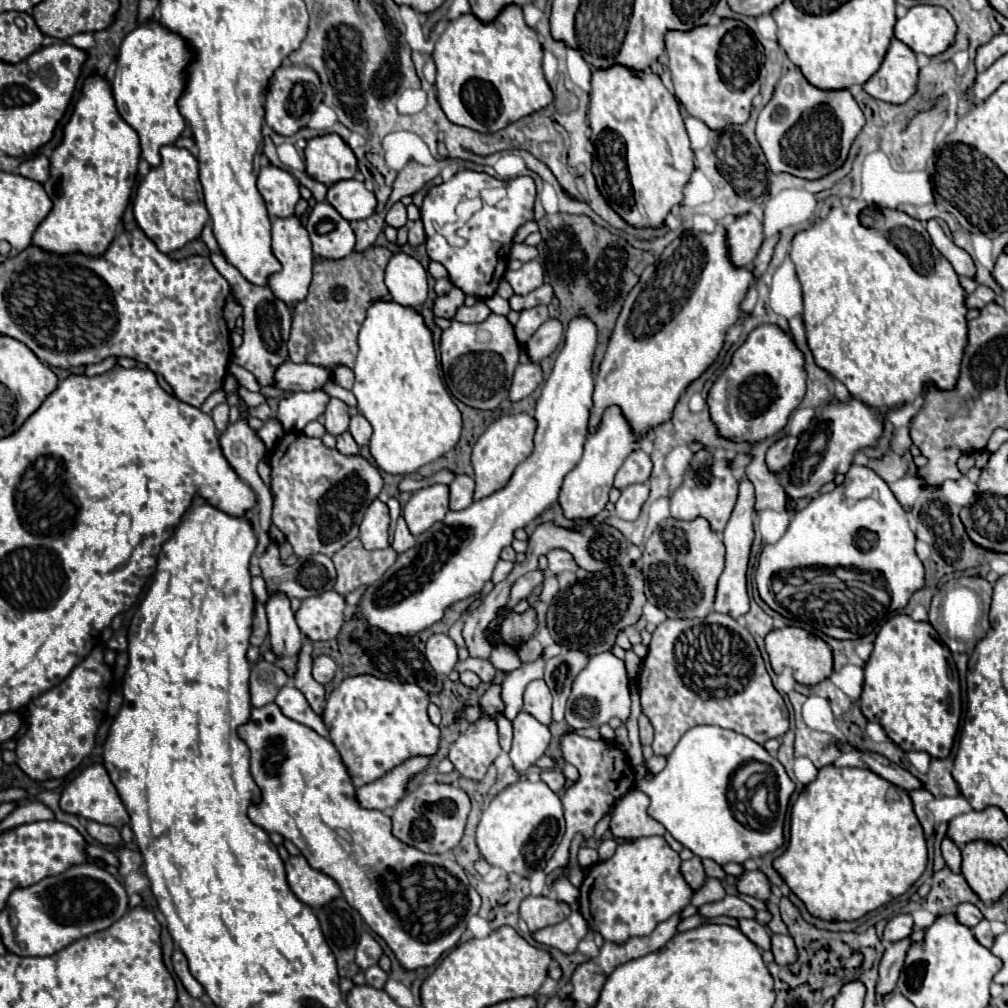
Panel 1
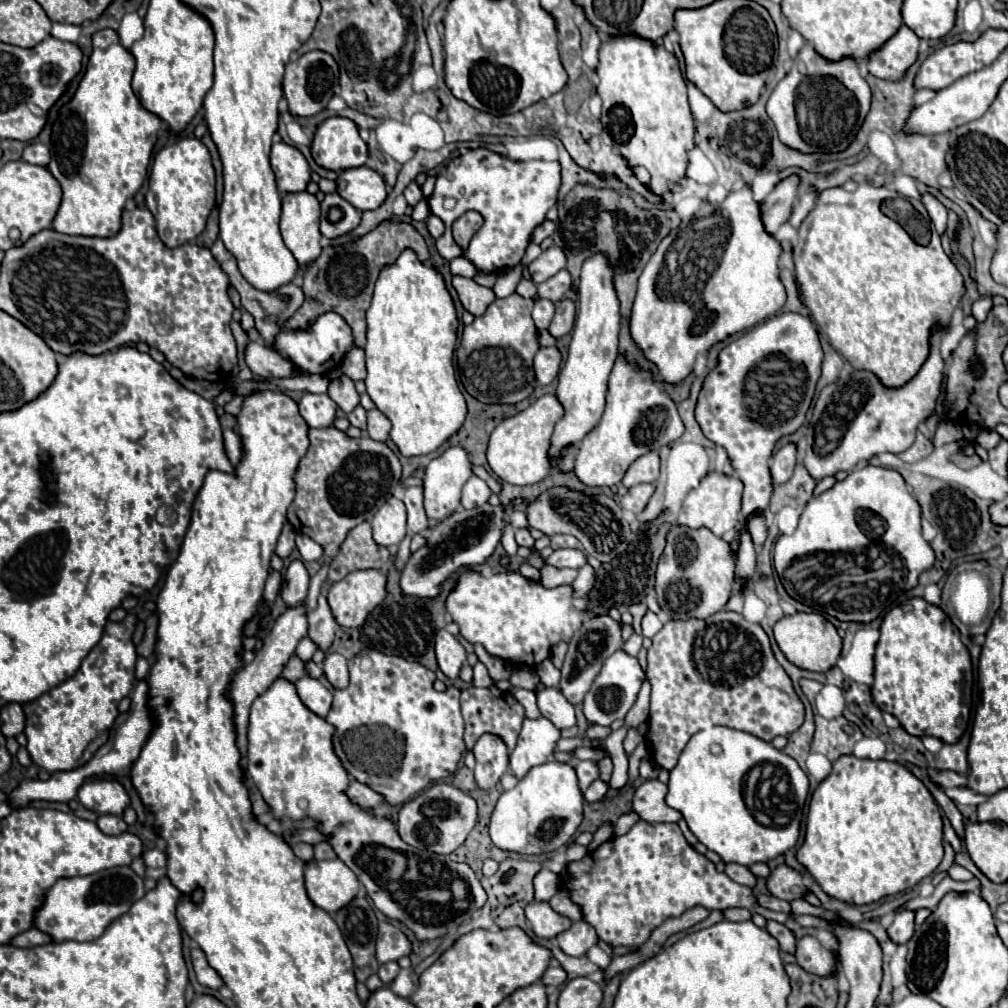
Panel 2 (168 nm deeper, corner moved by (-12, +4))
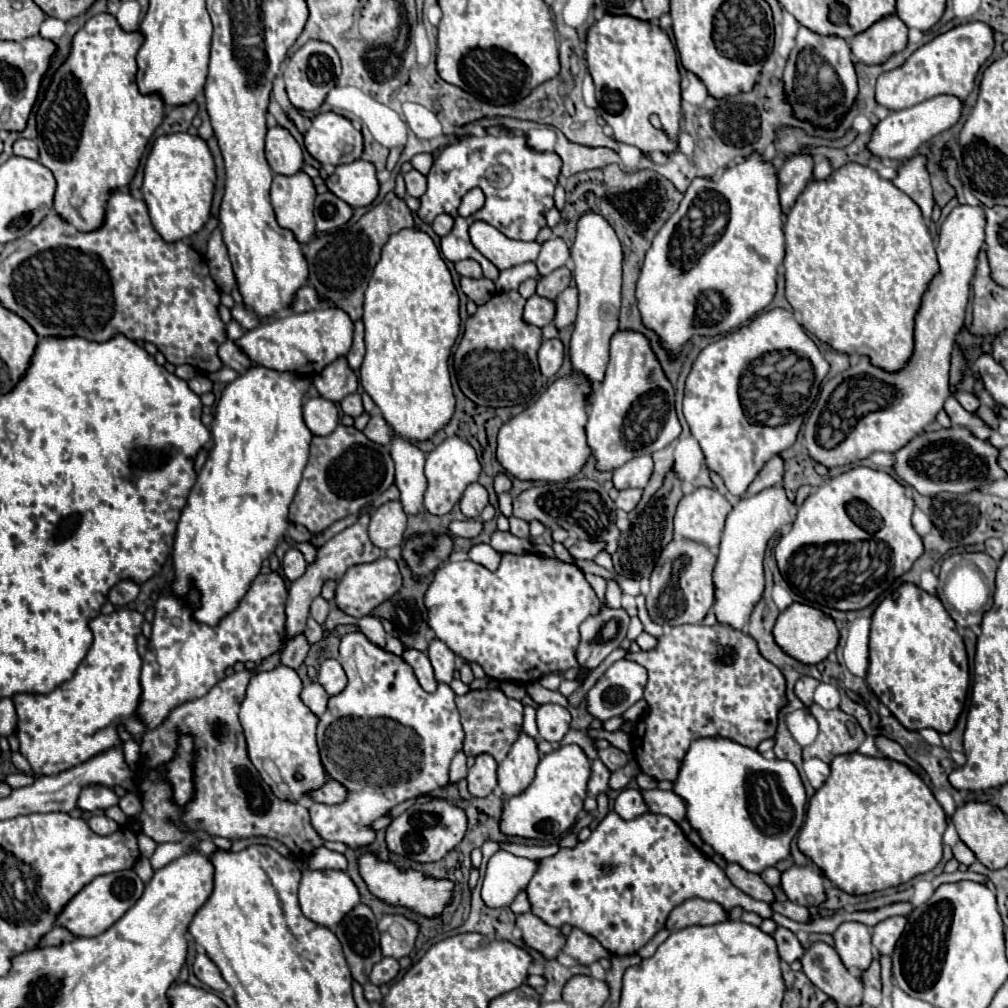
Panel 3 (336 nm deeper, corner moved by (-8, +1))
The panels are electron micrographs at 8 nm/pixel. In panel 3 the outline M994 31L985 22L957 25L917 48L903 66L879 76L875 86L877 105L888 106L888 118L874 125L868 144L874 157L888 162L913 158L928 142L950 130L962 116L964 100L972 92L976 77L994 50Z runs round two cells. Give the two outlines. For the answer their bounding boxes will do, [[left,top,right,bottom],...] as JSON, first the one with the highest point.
[[875,22,994,112],[868,94,964,162]]

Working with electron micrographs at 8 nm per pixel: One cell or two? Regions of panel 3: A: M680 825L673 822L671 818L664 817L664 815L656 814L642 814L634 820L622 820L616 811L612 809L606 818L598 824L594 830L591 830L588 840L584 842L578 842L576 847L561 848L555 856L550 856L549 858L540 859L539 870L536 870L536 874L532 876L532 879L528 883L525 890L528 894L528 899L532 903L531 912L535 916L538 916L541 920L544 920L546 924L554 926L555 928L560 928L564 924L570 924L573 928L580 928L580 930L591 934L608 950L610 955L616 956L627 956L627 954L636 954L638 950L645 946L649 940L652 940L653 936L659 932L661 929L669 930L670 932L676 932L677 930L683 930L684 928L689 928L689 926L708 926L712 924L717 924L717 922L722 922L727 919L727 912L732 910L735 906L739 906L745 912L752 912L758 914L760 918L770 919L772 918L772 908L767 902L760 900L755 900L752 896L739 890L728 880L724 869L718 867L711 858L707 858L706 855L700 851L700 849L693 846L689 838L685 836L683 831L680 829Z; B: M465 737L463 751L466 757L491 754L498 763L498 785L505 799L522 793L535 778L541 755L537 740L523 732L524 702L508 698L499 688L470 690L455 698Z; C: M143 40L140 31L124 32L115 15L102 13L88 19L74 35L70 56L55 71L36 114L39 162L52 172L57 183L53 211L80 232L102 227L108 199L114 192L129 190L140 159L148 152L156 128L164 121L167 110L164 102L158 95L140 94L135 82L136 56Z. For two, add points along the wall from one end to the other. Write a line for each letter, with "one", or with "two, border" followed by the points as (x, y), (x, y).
A: two, border (727, 911), (716, 901), (691, 897), (680, 903), (667, 916), (664, 922), (665, 928)
B: two, border (522, 731), (510, 747), (498, 763)
C: one

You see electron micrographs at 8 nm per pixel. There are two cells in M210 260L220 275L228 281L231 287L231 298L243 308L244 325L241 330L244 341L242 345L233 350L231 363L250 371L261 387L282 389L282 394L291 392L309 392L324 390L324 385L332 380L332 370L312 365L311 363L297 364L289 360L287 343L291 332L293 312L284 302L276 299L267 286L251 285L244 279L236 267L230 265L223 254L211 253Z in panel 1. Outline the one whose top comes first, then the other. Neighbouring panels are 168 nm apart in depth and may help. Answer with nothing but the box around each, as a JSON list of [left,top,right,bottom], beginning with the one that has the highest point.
[[209,253,293,388],[274,359,332,394]]

